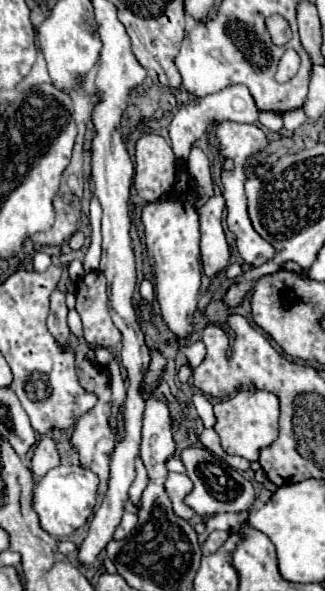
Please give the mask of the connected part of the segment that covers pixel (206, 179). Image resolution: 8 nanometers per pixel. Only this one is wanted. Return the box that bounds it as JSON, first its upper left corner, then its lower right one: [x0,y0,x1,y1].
[188,147,212,207]

